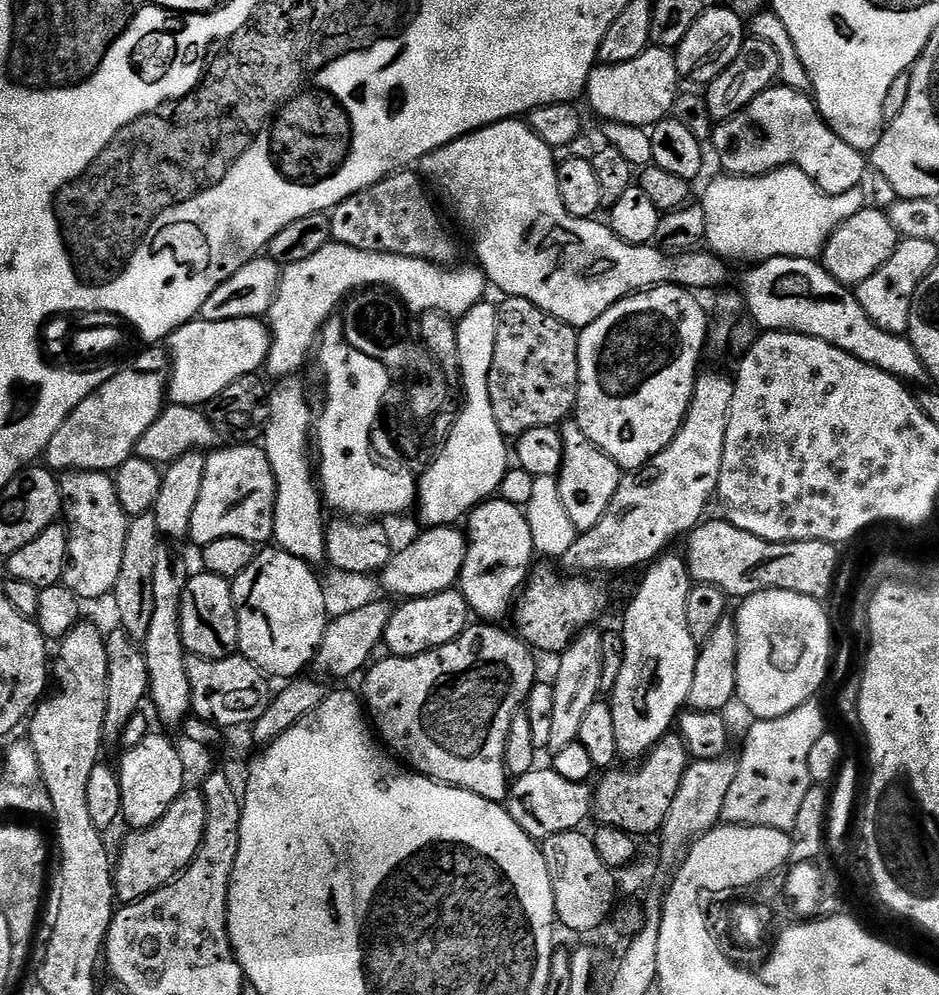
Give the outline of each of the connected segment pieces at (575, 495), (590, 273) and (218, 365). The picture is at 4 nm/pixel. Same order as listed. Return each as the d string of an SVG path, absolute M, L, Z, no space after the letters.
M565 423L560 428L560 437L564 443L564 461L558 477L562 503L577 531L582 533L602 522L620 485L622 470L601 448L594 446L590 438L586 438L579 424Z
M520 118L499 120L498 123L492 124L489 128L480 128L477 132L472 132L468 136L458 138L453 144L447 144L431 152L418 165L423 179L433 189L436 187L448 199L448 204L452 207L453 214L460 219L461 226L468 231L468 236L472 239L472 248L476 251L477 261L475 260L475 263L478 265L480 271L484 273L487 283L491 287L493 284L494 287L501 288L505 292L503 294L505 297L511 298L517 296L518 298L526 298L530 302L534 302L534 306L546 310L554 318L558 318L562 322L569 324L571 328L577 330L585 328L590 322L594 322L602 314L606 314L606 310L610 310L610 306L614 306L619 300L625 300L627 296L655 288L657 284L678 284L681 288L701 290L700 288L716 288L719 284L727 282L729 265L711 251L697 250L695 252L682 252L671 256L652 244L628 244L622 238L615 236L607 223L601 222L599 224L599 219L579 220L578 218L574 218L570 214L570 210L566 210L566 206L562 206L562 194L558 194L557 167L558 163L553 156L553 149L549 148L546 142L542 142L542 138L538 138L538 134L532 129L531 124Z
M197 318L174 330L167 340L168 352L172 355L172 377L169 375L166 380L167 399L173 404L194 408L218 398L230 382L257 375L267 365L272 333L260 318L230 318L230 322Z

